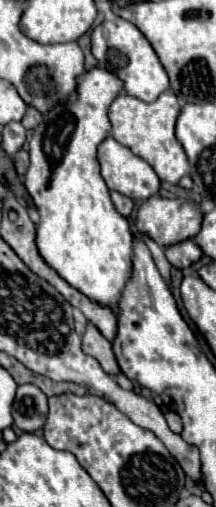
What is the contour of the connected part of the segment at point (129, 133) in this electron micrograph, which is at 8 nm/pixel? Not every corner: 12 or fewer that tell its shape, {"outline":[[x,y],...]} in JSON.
{"outline":[[119,93],[109,107],[115,141],[179,183],[189,175],[175,139],[179,101]]}

